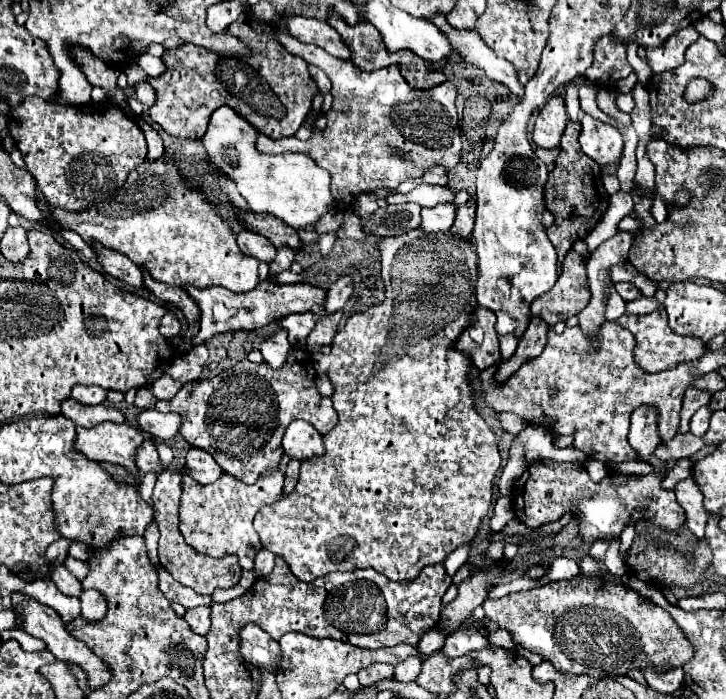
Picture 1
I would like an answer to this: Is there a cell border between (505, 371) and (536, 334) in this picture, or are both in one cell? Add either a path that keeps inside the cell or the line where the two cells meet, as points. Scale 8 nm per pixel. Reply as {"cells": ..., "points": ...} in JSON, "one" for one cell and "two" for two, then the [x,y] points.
{"cells":"one","points":[[525,354]]}

